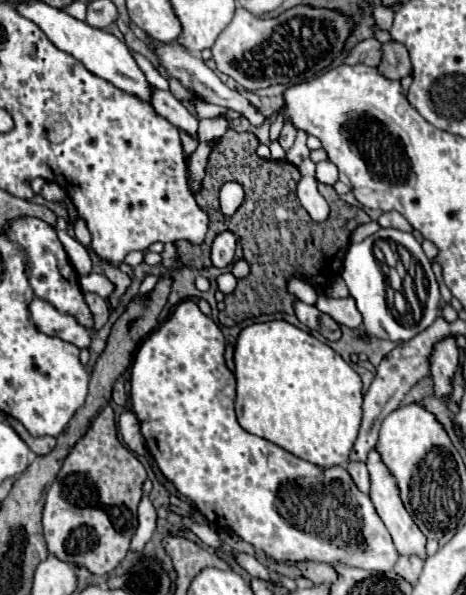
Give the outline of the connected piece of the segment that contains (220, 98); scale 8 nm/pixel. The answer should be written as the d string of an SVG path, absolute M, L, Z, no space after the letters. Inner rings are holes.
M155 42L155 54L159 56L159 60L161 60L163 68L167 70L167 74L173 76L173 78L177 78L191 94L195 94L195 96L199 96L199 98L203 98L203 100L207 100L207 102L213 102L213 104L217 104L217 106L231 108L231 110L239 112L239 114L245 116L253 126L261 126L261 124L265 122L265 116L263 116L247 98L243 98L237 90L227 88L227 86L219 80L219 76L203 64L203 60L199 58L199 54L193 54L193 52L189 52L189 50L183 48L183 46L165 46L165 44L159 44L159 42Z

